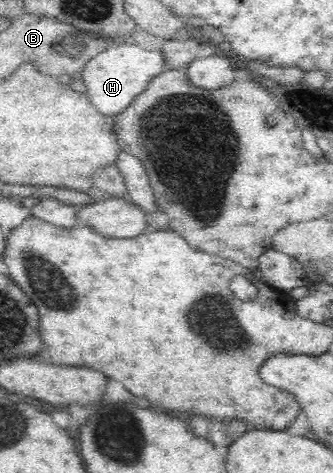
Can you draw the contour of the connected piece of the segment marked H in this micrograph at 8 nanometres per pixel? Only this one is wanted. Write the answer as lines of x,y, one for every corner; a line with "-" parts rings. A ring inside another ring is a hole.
114,43
95,55
81,71
84,85
88,89
86,95
98,113
118,115
148,87
152,79
164,71
164,62
161,48
148,50
137,43

